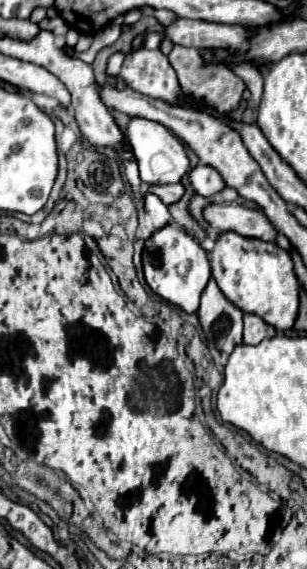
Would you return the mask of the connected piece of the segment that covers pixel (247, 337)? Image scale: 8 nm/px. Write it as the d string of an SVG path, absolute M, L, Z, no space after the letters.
M254 313L244 315L244 343L246 345L258 345L262 339L274 337L276 329L270 327L262 317Z

